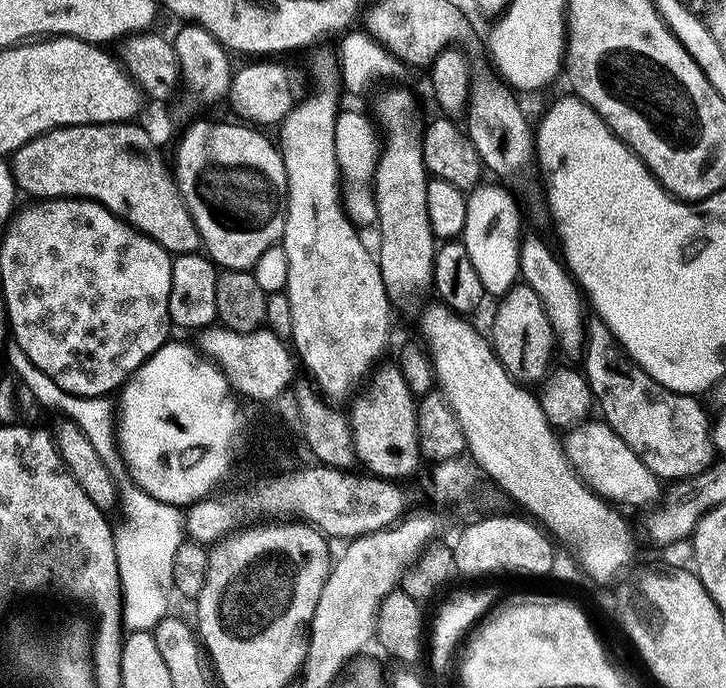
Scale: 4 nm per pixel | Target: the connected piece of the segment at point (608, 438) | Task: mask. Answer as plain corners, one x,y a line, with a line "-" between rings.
603,422
581,424
579,428
571,429
567,436
566,451
569,462
572,463
573,470
580,475
581,480
597,496
609,502
625,500
632,508
649,507
648,509
651,509
661,499
661,480
652,473
650,466
642,462
640,455
632,450
609,424

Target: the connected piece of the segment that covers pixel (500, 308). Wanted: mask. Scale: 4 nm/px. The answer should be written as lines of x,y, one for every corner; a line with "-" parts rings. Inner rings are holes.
520,282
509,287
508,293
499,301
496,308
496,321
492,324
490,339
498,358
516,383
525,386
543,385
553,371
552,359
558,356
556,335
550,318
542,306
542,298
534,294
527,284

